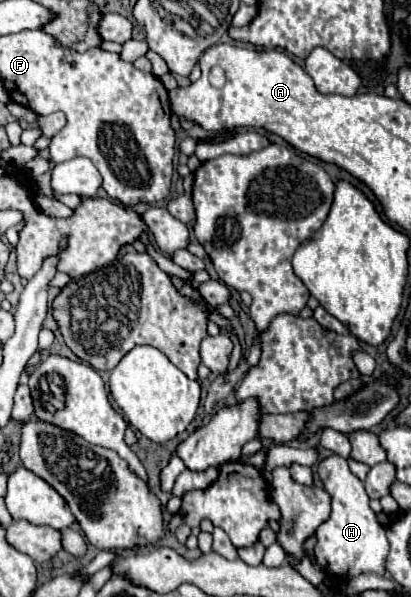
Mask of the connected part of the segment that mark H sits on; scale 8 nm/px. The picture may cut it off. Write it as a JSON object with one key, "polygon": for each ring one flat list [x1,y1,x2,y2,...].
{"polygon":[[333,455,319,463,319,475,325,491,333,497,331,517,317,529,315,561,339,579,353,579,361,573,385,573,385,557,389,553,389,541,385,529,377,523,373,509,369,507,369,497,365,493,363,481,359,481,347,465,347,459]]}

